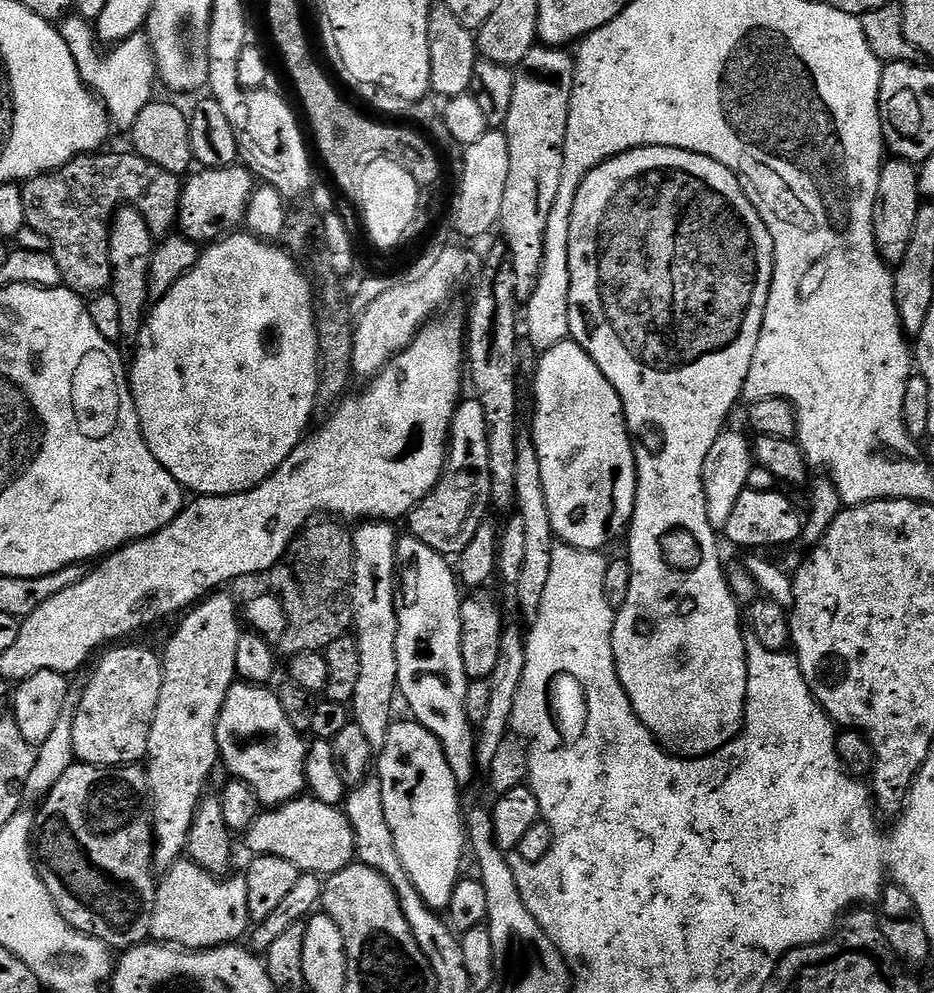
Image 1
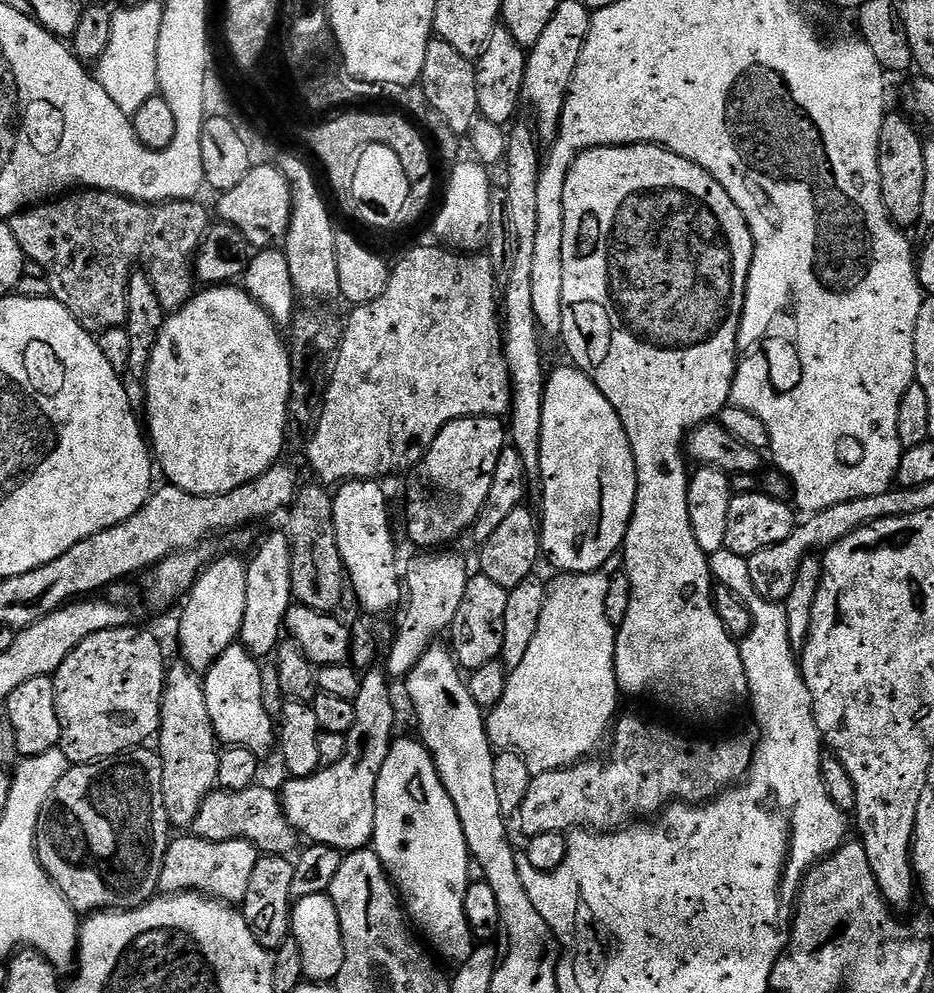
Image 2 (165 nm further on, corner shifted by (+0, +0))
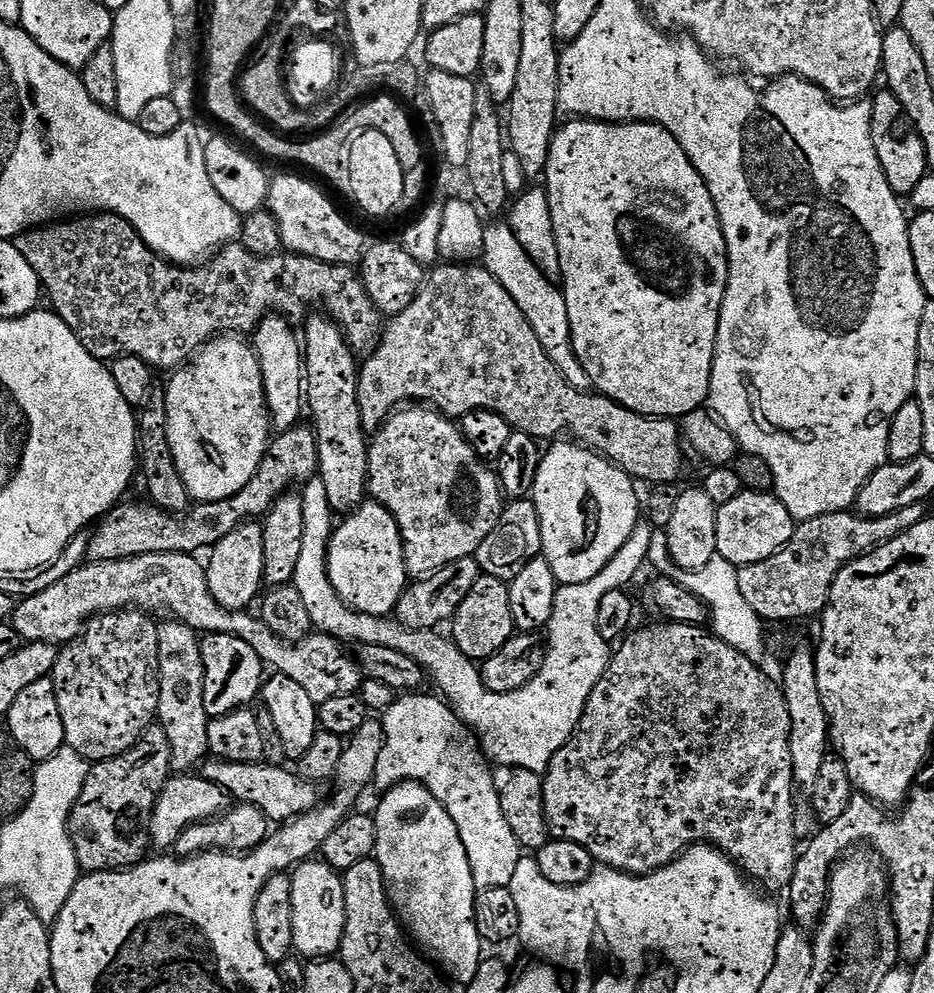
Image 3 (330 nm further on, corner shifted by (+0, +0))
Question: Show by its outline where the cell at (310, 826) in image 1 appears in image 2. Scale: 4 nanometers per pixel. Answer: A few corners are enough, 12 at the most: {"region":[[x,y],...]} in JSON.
{"region":[[272,788],[211,792],[191,835],[291,853],[298,833]]}

